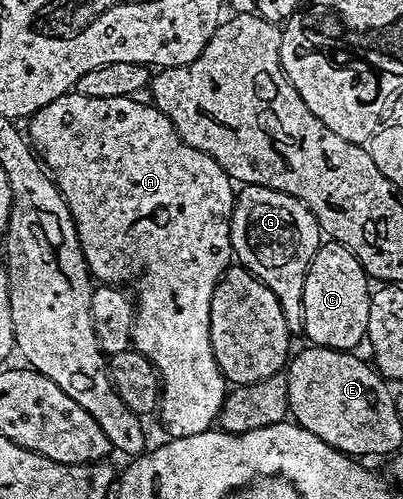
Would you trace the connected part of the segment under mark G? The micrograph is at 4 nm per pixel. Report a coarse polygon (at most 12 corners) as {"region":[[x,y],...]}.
{"region":[[245,186],[229,214],[240,269],[300,331],[305,273],[323,244],[303,203]]}

